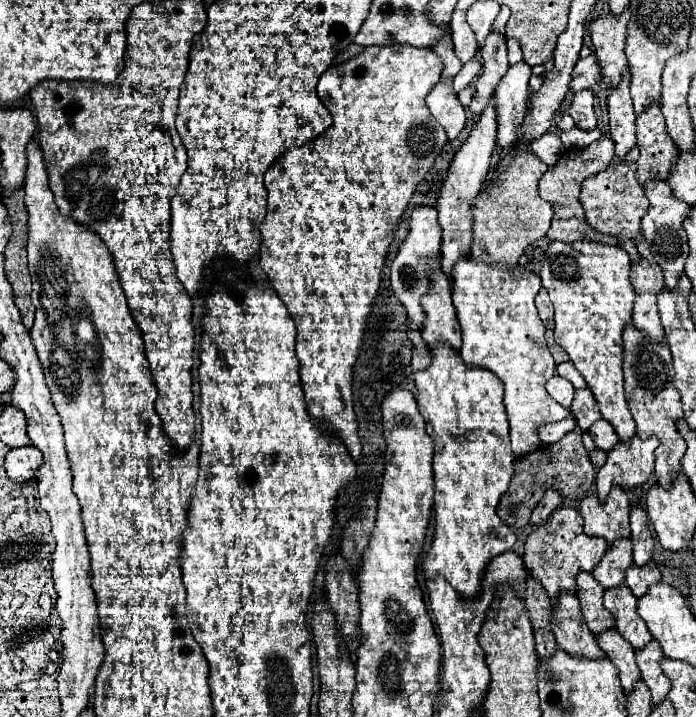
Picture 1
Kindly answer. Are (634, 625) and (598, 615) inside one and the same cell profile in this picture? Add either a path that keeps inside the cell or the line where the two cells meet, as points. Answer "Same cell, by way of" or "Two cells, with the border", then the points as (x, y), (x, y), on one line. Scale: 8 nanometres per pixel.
Two cells, with the border (605, 591), (603, 603), (606, 607), (606, 610), (609, 610), (614, 615), (615, 629)

